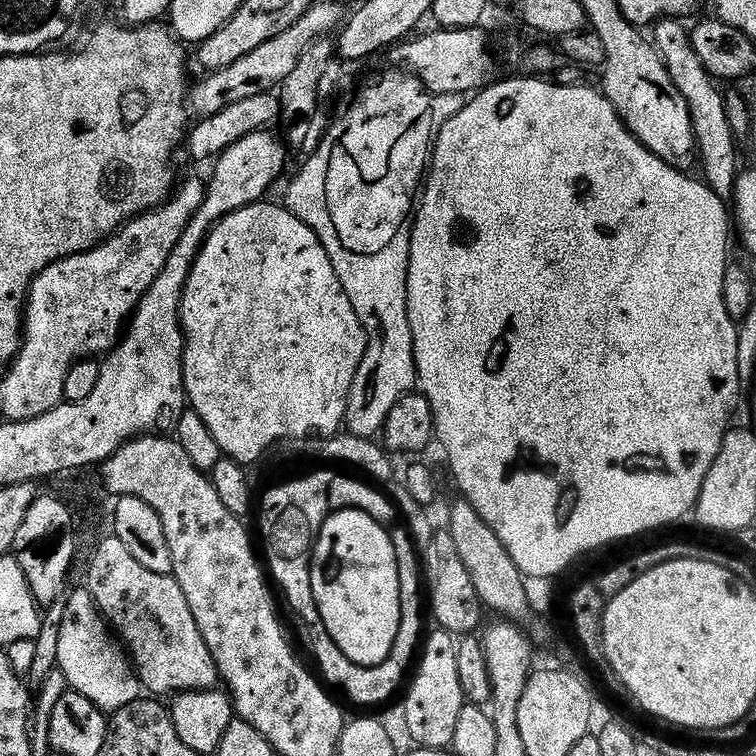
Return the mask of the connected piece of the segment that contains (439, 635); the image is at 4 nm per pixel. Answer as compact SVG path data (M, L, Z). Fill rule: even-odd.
M436 630L423 641L414 675L407 685L408 697L404 700L404 724L412 735L412 744L422 748L451 749L458 714L466 705L462 682L458 678L458 640L453 633Z

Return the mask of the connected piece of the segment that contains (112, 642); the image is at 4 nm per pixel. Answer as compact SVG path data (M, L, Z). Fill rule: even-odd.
M80 590L73 596L69 595L67 601L66 618L62 622L62 638L58 638L58 668L61 673L64 671L65 678L72 683L69 684L71 691L80 692L86 698L90 698L90 702L98 705L101 712L105 714L117 712L122 706L141 699L142 685L132 666L132 661L92 600L92 595L87 590Z

